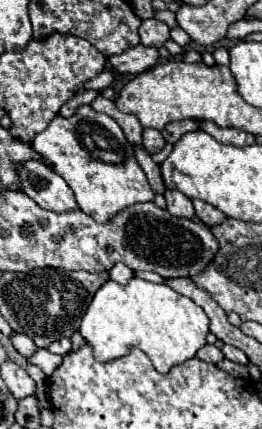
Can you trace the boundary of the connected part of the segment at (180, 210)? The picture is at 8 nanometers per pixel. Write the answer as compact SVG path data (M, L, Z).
M165 189L165 199L167 199L167 211L177 215L177 217L187 217L191 219L195 215L193 203L189 197L185 197L179 189Z

